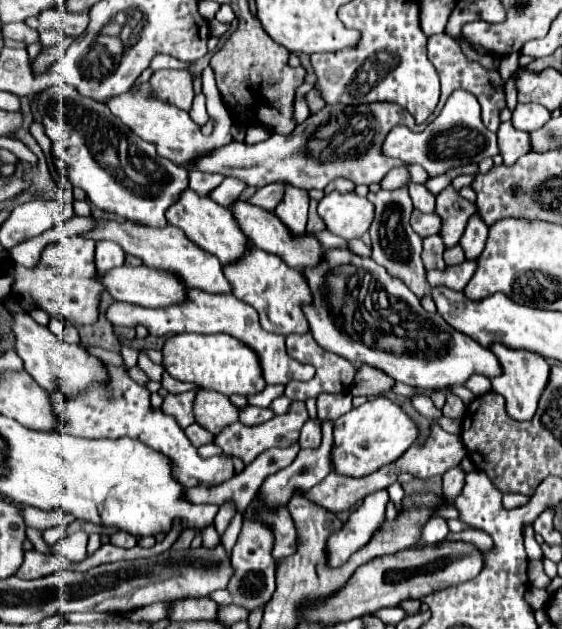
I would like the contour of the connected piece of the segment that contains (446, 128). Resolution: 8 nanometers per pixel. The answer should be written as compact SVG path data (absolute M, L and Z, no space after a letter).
M462 89L454 91L448 97L442 113L426 127L426 131L414 133L406 125L394 127L388 133L388 137L382 145L382 151L388 157L396 157L404 163L422 165L430 173L430 177L442 175L442 173L454 169L456 165L480 163L484 157L494 157L500 153L496 133L488 131L480 119L480 105L478 105L476 97Z

